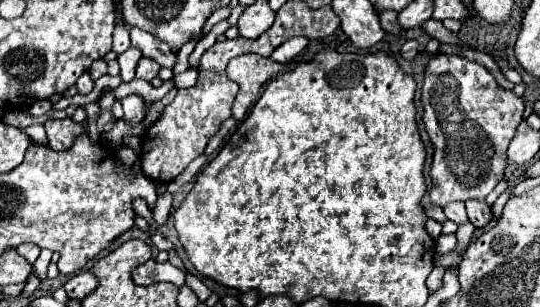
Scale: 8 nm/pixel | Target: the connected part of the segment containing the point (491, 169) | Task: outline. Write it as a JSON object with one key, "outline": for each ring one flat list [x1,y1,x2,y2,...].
{"outline":[[436,55,428,61,422,85,422,121,428,131,430,143,434,147,432,155,432,191,430,201,446,205,450,201,468,201,468,199,486,199,486,195,498,185,506,169,506,149,512,141,516,127,524,115,524,101,512,91,502,89,494,75,480,63,474,63,460,55]]}

